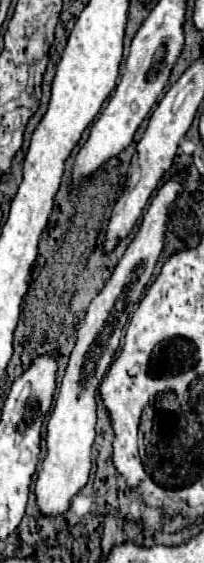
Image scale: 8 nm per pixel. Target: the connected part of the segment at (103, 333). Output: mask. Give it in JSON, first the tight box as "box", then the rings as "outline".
{"box":[36,173,184,515],"outline":[[[184,173],[172,177],[168,183],[164,183],[158,189],[154,201],[150,203],[138,227],[136,237],[128,245],[126,253],[116,265],[106,287],[90,303],[84,325],[78,331],[78,341],[70,355],[70,363],[66,367],[66,375],[60,383],[60,391],[58,391],[58,397],[56,397],[56,403],[54,403],[54,409],[48,421],[46,459],[38,471],[38,481],[36,481],[36,505],[44,515],[64,513],[70,507],[70,499],[88,481],[88,473],[92,465],[90,451],[92,451],[94,427],[96,427],[96,391],[112,363],[116,347],[120,345],[122,327],[128,321],[128,311],[132,311],[136,301],[140,301],[140,295],[152,277],[154,265],[164,245],[168,213],[172,209],[172,203],[182,191],[182,177]]]}

